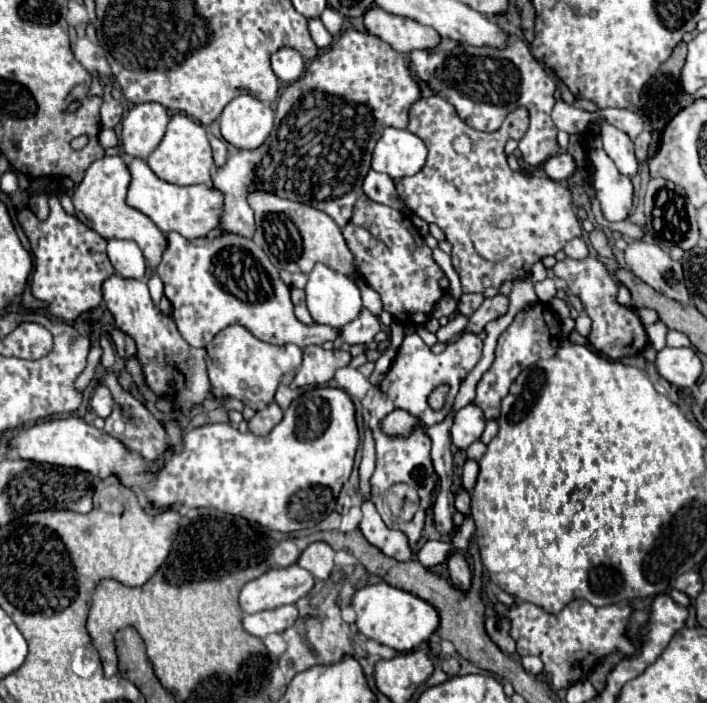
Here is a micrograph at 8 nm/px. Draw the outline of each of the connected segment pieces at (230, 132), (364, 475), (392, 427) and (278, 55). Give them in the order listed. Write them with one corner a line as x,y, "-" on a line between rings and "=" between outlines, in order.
253,96
233,98
221,112
221,136
241,150
259,148
273,130
273,110
=
365,426
365,440
363,440
363,460
359,466
359,478
361,478
361,494
363,498
369,496
369,478
375,468
375,442
371,430
=
391,412
383,420
383,428
387,434
405,434
413,426
419,426
419,420
409,416
407,412
=
279,48
273,56
271,56
271,66
273,72
277,74
277,78
281,82
291,84
293,80
297,80
303,70
305,70
305,60
303,56
295,50
295,48

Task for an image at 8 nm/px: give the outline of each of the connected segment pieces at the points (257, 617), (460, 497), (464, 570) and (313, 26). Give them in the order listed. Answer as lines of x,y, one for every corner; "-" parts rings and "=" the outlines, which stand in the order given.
281,606
281,608
257,612
257,614
247,614
243,618
243,628
257,638
265,638
271,632
287,630
289,626
293,626
295,620
297,620
297,608
=
461,486
459,488
459,492
455,494
455,508
457,508
457,512
461,512
463,516
469,512
469,492
=
455,554
447,560
449,564
449,576
451,576
451,584
455,588
459,588
461,592
467,592
471,588
471,572
469,572
469,566
465,562
463,556
=
319,18
309,20
309,32
311,32
313,42
315,42
319,48
327,48
327,46
333,42
333,36
327,32
327,28
323,26
323,22
321,22

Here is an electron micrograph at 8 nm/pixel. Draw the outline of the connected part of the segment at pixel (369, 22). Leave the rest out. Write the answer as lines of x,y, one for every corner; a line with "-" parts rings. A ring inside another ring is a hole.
373,6
369,12
365,12
365,28
369,34
381,38
403,54
413,50
431,50
441,42
441,36
433,28
411,18
389,14
379,6

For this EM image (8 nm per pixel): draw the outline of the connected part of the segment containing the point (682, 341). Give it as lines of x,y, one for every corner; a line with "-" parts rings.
669,330
667,334
667,346
675,346
675,348
681,348
681,346
691,346
689,338
677,330

